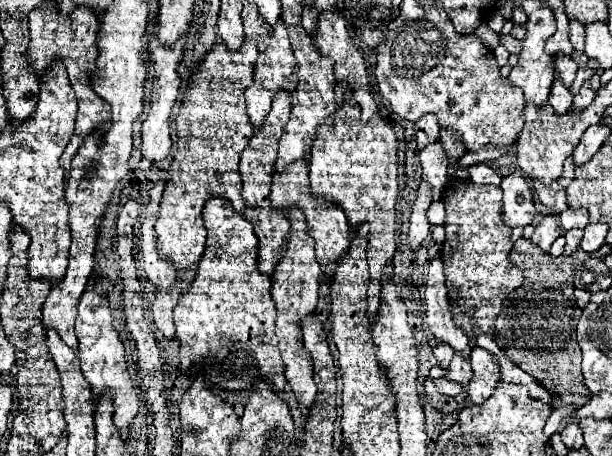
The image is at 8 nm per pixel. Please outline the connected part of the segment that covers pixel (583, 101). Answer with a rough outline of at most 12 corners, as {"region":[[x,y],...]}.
{"region":[[587,79],[575,95],[573,107],[587,107],[595,99],[591,81]]}

